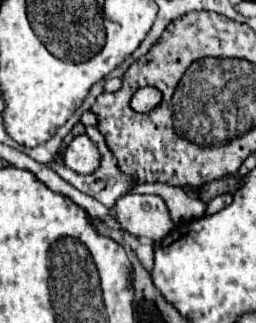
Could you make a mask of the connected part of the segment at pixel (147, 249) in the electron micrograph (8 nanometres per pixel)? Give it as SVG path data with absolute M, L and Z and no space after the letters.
M146 242L136 244L134 246L134 252L136 252L138 260L142 262L142 266L150 272L152 270L152 264L154 264L154 248L152 248L152 244L146 244Z

